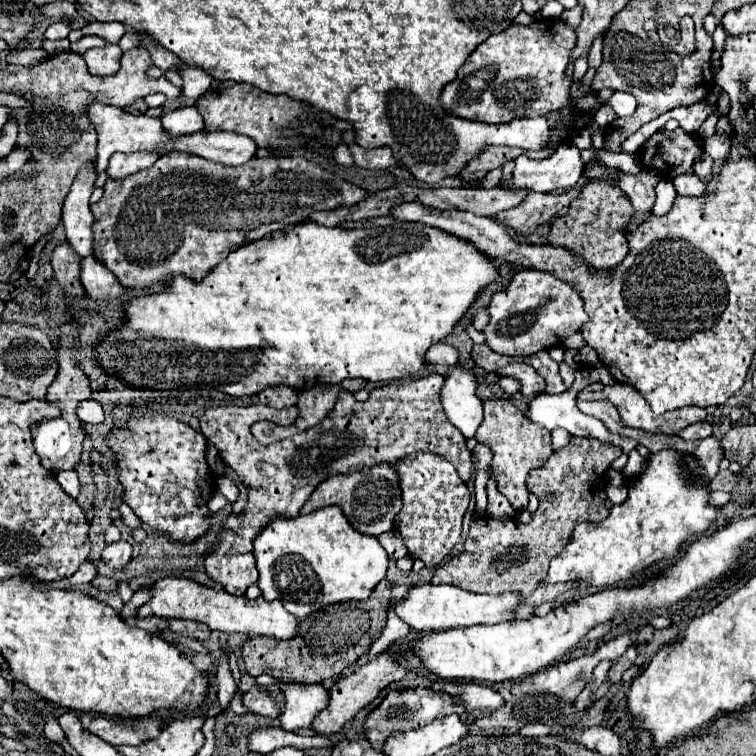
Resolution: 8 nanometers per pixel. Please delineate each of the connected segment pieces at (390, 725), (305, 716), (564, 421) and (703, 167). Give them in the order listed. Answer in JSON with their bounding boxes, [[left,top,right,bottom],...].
[[364,689,466,751],[280,683,328,731],[528,368,636,453],[694,156,713,180]]

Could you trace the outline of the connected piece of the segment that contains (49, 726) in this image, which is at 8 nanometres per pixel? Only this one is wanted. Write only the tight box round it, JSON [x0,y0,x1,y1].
[44,715,66,744]

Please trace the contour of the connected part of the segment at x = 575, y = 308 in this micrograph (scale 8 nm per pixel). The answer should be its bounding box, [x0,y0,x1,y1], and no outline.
[482,269,588,357]

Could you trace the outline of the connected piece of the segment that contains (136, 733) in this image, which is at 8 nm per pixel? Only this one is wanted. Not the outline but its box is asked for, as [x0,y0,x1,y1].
[88,717,160,747]

